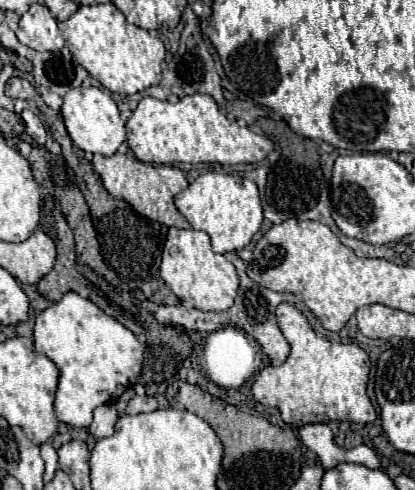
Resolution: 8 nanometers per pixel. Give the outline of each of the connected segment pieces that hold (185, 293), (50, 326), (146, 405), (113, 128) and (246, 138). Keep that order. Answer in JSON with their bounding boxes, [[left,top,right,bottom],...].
[[159,228,239,312],[33,292,145,428],[125,396,157,414],[61,88,125,156],[127,94,273,164]]

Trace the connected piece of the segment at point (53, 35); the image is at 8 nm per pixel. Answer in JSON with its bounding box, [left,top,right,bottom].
[15,4,63,53]

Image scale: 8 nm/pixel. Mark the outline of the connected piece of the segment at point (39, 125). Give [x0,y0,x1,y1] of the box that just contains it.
[21,110,45,144]

